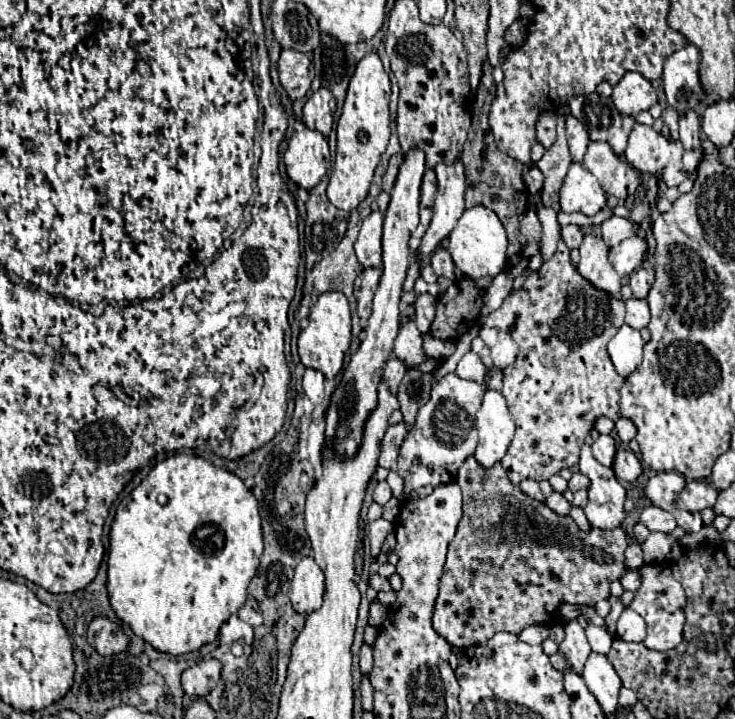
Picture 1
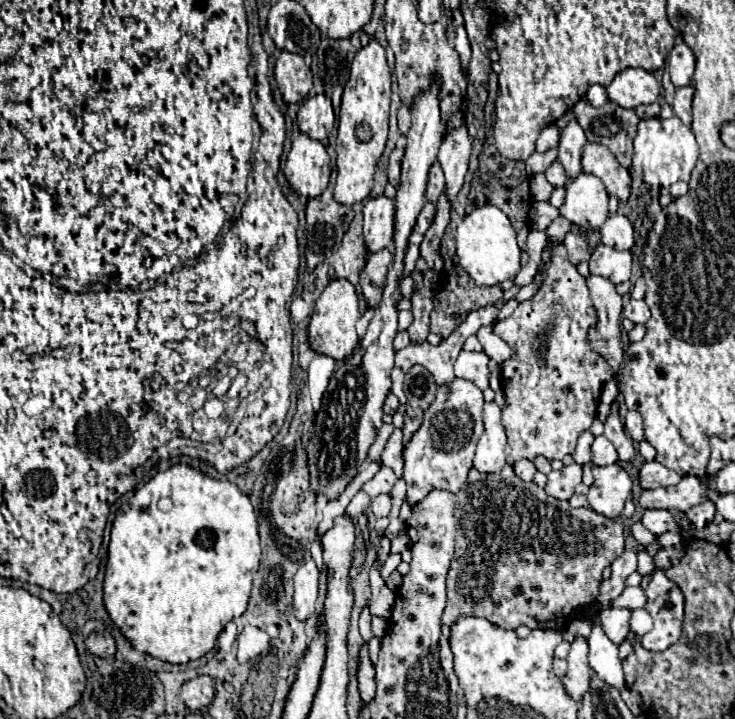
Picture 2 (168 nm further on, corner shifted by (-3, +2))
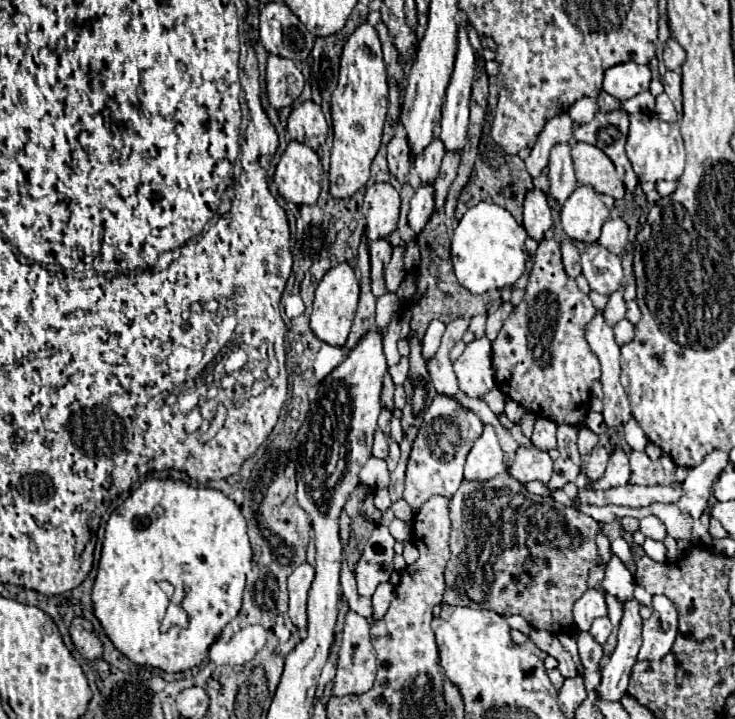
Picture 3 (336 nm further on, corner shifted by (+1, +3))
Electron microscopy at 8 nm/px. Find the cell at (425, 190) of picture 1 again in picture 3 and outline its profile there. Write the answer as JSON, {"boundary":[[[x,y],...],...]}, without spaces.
{"boundary":[[[436,135],[436,137],[432,139],[432,143],[430,143],[428,147],[424,147],[424,153],[420,153],[420,157],[414,159],[414,169],[418,171],[418,175],[420,175],[422,181],[434,183],[444,153],[446,153],[444,143],[442,143],[440,137]]]}

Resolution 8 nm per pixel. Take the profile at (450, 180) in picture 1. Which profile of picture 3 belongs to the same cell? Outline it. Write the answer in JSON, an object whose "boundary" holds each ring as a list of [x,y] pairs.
{"boundary":[[[466,23],[458,27],[458,53],[456,65],[446,89],[446,101],[442,105],[442,127],[440,139],[444,141],[448,151],[458,151],[466,145],[468,131],[468,103],[470,103],[470,87],[474,81],[474,49],[468,41]]]}

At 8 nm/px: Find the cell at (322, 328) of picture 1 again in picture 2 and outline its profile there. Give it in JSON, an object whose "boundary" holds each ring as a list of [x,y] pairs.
{"boundary":[[[332,280],[316,300],[310,318],[310,326],[308,326],[310,348],[334,360],[344,360],[354,352],[354,346],[358,344],[358,334],[356,334],[358,320],[360,320],[360,312],[358,312],[358,296],[354,292],[354,286],[348,280]]]}

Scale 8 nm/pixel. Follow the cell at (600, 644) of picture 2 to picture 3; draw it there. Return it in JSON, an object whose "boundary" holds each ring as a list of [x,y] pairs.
{"boundary":[[[596,617],[596,621],[592,623],[592,627],[590,627],[590,633],[594,635],[594,639],[598,641],[598,643],[606,643],[606,639],[608,639],[608,635],[612,633],[612,623],[610,623],[610,619],[608,617]]]}

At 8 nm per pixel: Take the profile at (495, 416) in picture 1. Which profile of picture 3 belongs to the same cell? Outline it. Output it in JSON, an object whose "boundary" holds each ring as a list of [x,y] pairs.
{"boundary":[[[490,425],[484,427],[484,433],[474,443],[474,447],[468,453],[466,467],[464,467],[464,479],[468,481],[490,481],[498,473],[504,473],[504,453],[498,445],[496,433]]]}

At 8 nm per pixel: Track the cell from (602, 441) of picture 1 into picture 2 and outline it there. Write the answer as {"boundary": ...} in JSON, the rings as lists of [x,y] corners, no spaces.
{"boundary":[[[598,436],[592,444],[592,454],[594,454],[594,464],[598,466],[608,466],[618,462],[618,454],[614,444],[606,436]]]}

